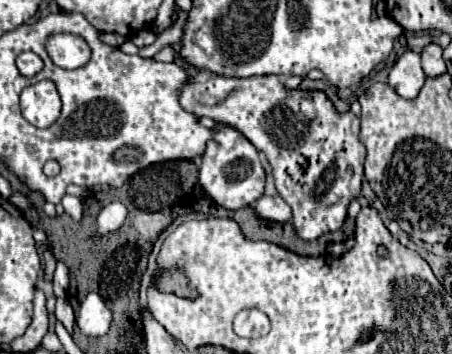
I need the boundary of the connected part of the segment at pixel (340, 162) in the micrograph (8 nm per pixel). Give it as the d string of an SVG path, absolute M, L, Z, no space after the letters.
M188 66L188 80L178 90L180 106L194 116L208 116L224 124L240 128L244 136L266 156L276 192L288 202L294 214L294 228L302 240L318 240L322 234L336 232L346 220L346 210L352 198L360 194L366 146L360 140L360 118L352 112L338 112L332 100L322 90L286 88L280 76L258 76L248 80L220 78L210 72L198 72Z

